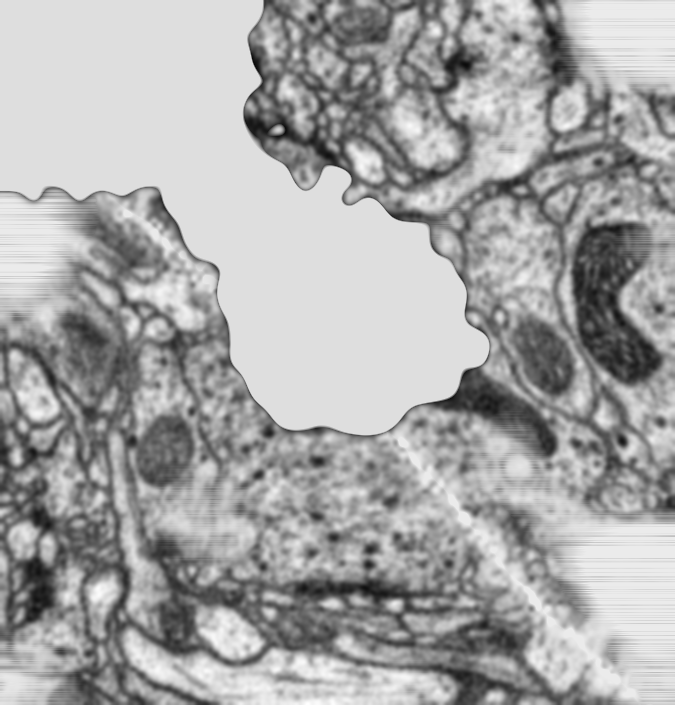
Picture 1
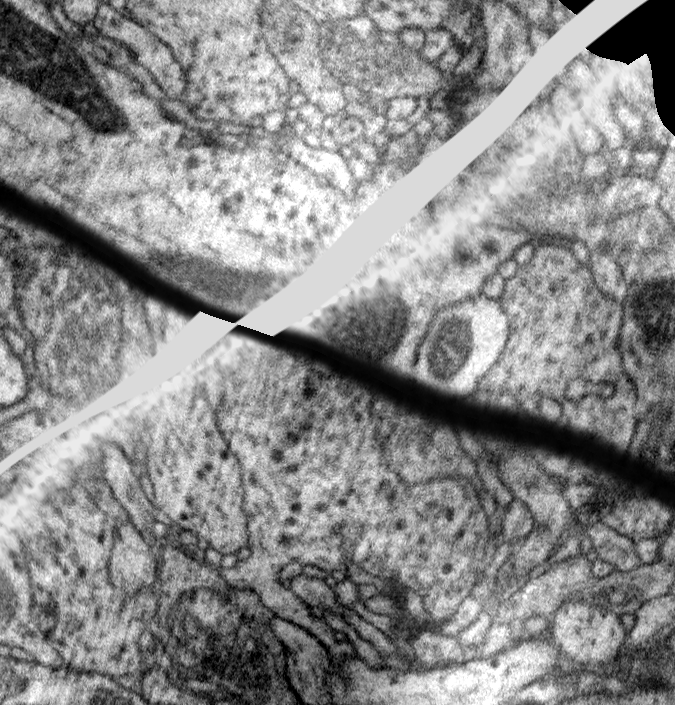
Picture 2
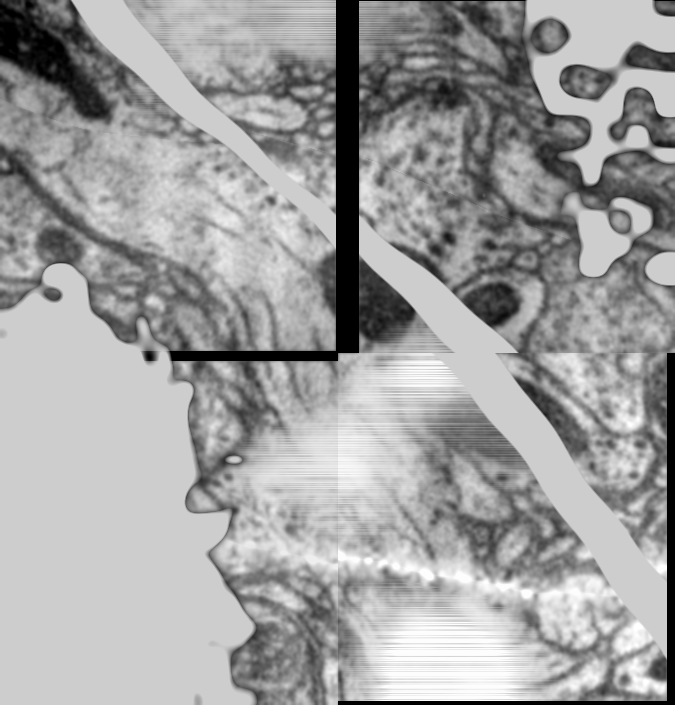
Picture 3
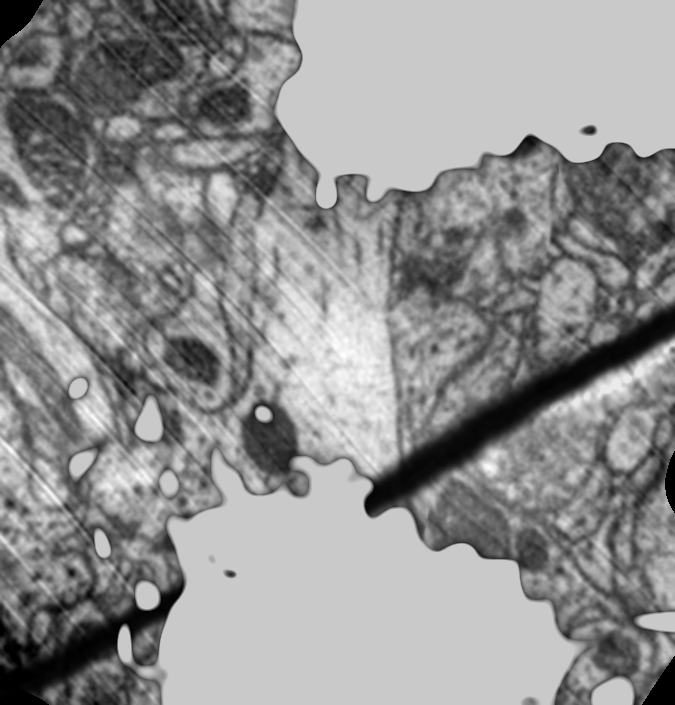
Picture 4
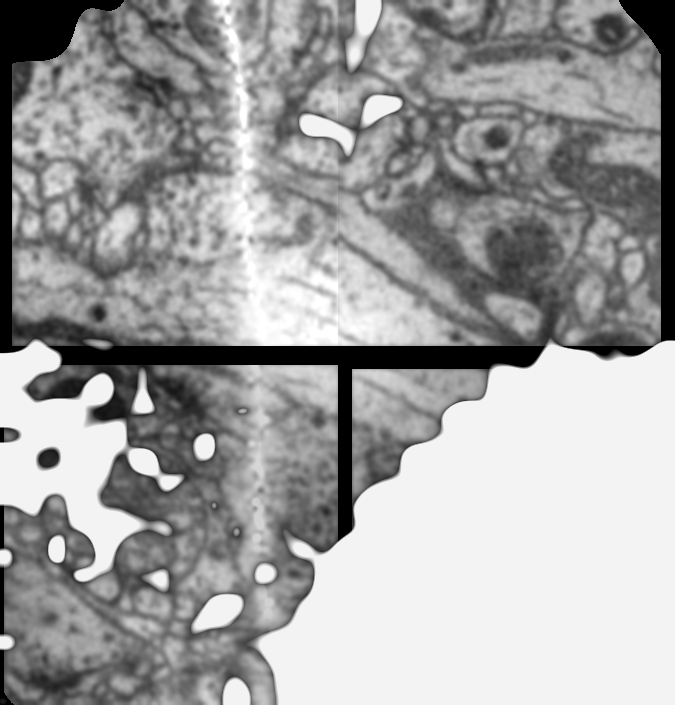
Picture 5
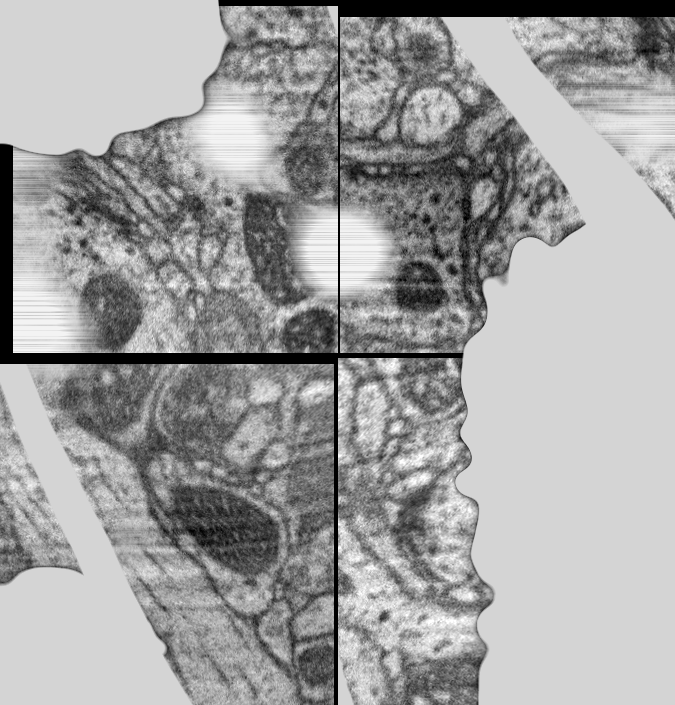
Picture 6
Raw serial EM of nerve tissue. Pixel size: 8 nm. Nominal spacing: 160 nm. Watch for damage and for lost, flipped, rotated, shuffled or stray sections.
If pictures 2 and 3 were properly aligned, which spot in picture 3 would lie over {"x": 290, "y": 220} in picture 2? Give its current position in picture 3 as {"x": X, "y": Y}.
{"x": 324, "y": 187}

